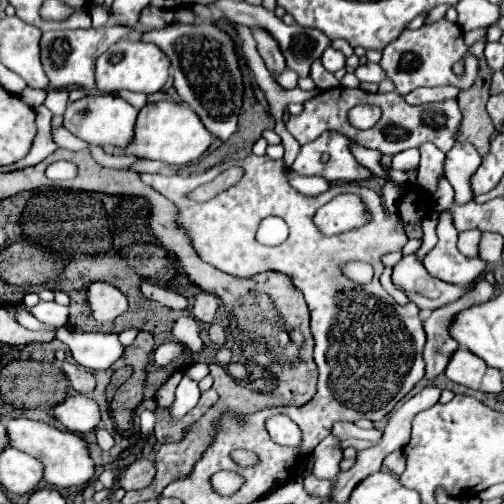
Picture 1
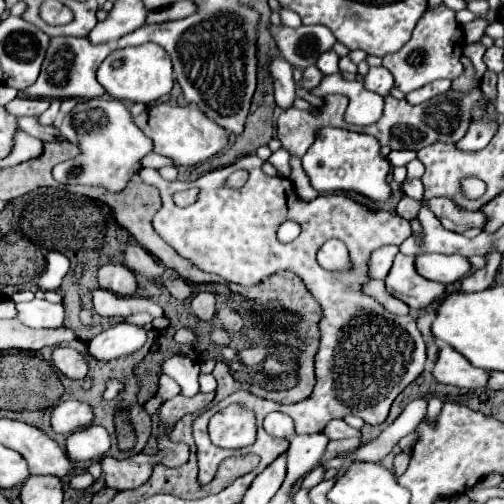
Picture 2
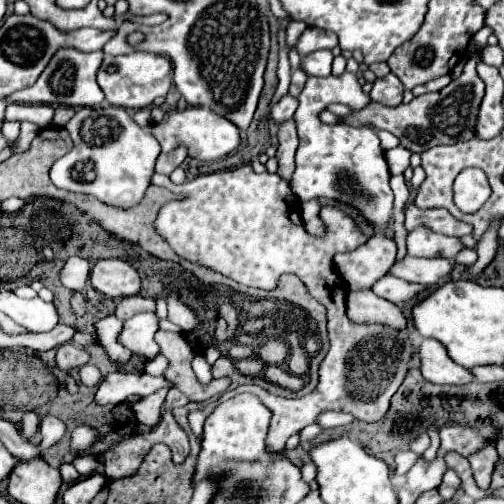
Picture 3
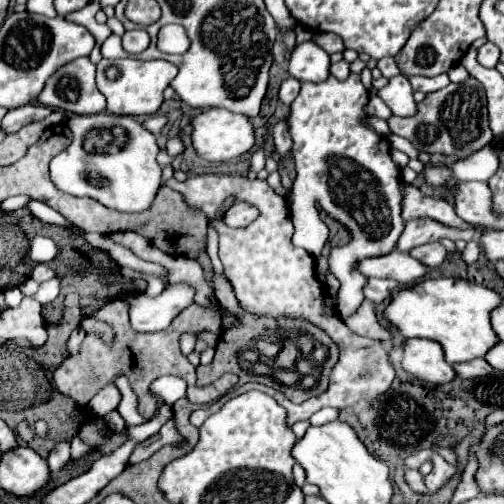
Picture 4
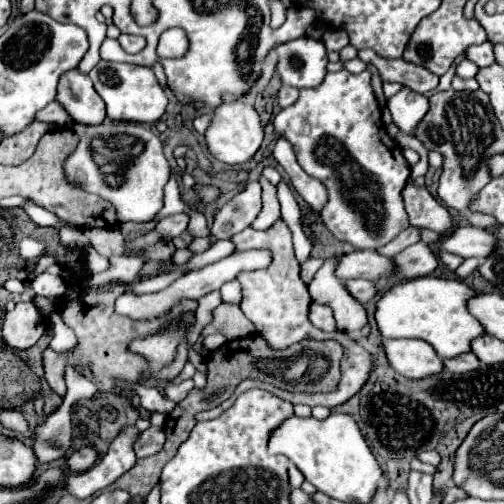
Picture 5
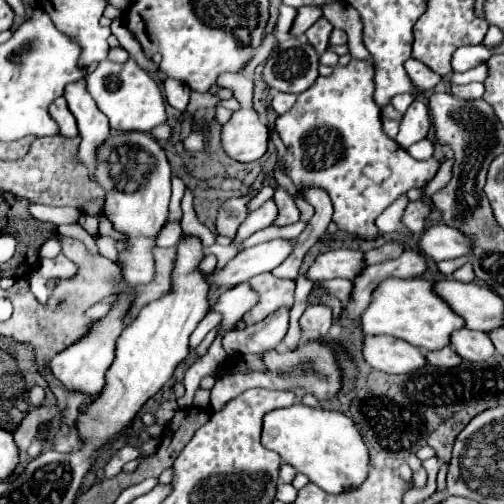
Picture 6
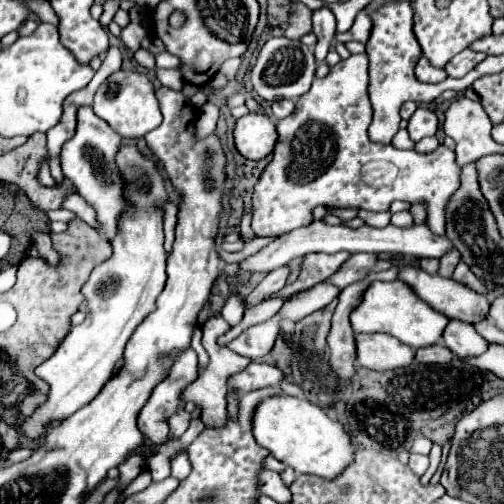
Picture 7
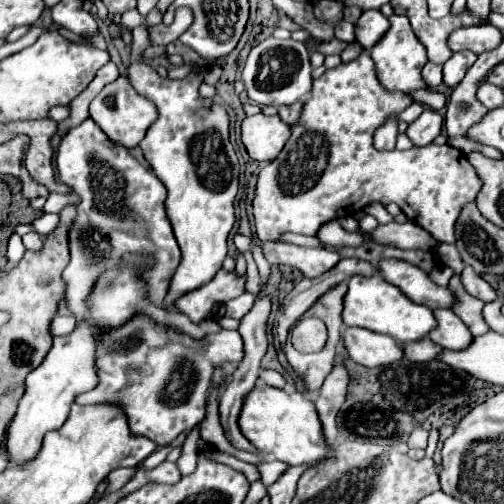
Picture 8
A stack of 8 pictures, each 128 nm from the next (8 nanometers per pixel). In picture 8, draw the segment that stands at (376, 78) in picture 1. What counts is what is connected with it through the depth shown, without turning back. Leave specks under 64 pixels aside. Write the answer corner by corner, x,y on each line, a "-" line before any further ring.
424,108
424,112
408,126
406,134
414,146
428,146
440,134
442,124
444,124
444,120
436,110

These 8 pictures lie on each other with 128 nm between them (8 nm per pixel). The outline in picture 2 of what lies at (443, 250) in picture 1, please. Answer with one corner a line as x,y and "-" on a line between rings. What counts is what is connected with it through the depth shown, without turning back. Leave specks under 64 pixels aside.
422,254
416,258
416,272
426,280
434,280
440,284
452,284
466,276
470,270
470,262
464,256
452,254

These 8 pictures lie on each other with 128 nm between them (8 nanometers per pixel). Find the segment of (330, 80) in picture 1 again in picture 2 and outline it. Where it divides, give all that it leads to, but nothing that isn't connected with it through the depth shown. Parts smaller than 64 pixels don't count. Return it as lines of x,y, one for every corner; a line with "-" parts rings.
308,66
308,68
304,68
304,72
302,72
302,80
298,82
298,86
304,88
304,90
310,90
310,88
318,86
320,80
322,80
320,70
318,70
316,66

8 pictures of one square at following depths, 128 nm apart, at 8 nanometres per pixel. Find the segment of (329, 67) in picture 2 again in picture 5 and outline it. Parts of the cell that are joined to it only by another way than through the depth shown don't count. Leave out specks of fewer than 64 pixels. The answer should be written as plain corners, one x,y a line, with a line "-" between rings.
302,36
276,46
278,76
294,88
314,88
326,76
326,48
320,40

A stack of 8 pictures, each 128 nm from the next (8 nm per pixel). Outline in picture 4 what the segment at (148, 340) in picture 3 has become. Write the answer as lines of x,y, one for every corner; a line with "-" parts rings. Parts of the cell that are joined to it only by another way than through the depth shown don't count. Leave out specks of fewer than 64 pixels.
170,284
158,296
150,298
144,292
133,292
123,300
130,306
130,322
137,332
154,332
168,328
168,324
194,302
196,290
186,284

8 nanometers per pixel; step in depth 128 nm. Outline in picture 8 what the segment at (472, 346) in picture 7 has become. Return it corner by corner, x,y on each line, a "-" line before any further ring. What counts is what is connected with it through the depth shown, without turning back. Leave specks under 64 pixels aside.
450,308
434,310
434,316
436,316
438,326
428,334
432,342
436,342
448,350
462,350
472,342
470,330

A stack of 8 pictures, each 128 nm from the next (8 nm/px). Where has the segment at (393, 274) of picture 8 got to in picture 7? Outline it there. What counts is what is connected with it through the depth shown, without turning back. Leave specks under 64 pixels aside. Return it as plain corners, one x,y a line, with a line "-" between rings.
418,266
400,268
398,280
408,284
428,306
436,308
436,312
440,312
440,314
444,314
448,318
458,318
458,320
464,320
464,322
472,324
472,322
476,322
476,320
480,320
480,318
484,318
488,314
488,306
490,306
488,298
472,292
470,288
466,288
464,284
458,284
456,280
442,278
442,276
430,276
428,272
424,272

